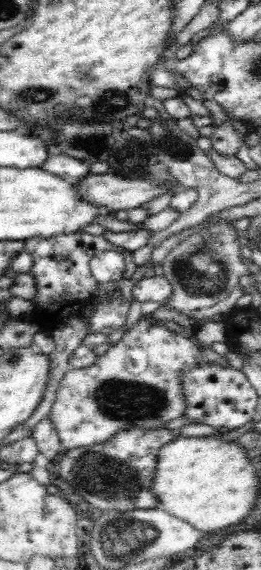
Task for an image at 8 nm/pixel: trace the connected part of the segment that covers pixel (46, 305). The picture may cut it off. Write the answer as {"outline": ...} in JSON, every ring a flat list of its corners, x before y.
{"outline":[[79,230,69,234,53,235,47,239,28,239,24,242,24,251,32,256,33,264,29,274,35,279,37,294,29,301,33,304,33,315,42,325,42,332,51,335,61,323,71,316,86,314,87,334,113,334,123,328,127,322,131,302,122,294,120,287,103,292,99,291,99,282,92,275,90,260,95,254,115,250,115,246,102,238]]}

